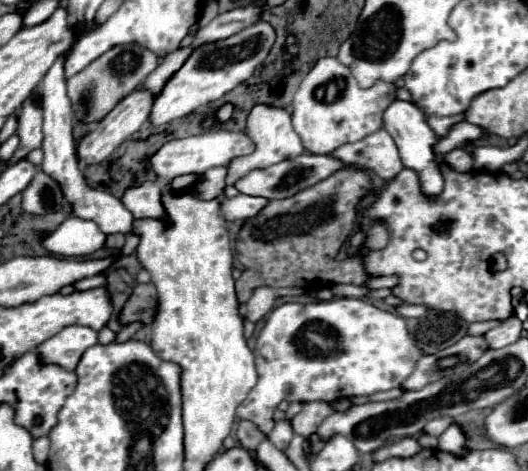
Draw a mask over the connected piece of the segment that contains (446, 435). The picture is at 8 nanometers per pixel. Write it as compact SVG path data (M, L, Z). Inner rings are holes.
M451 423L439 437L439 449L453 453L453 455L465 455L467 449L467 435L461 429L459 423Z

